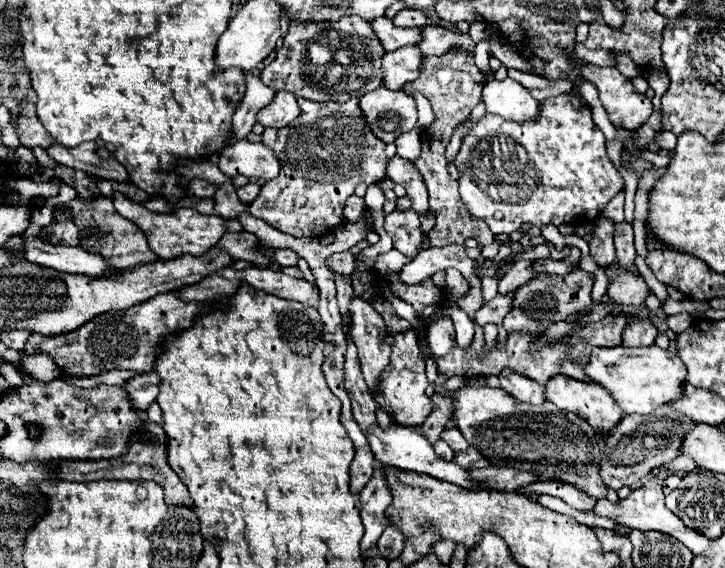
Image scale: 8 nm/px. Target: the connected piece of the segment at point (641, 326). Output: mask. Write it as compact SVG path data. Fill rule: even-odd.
M637 320L627 324L627 328L623 330L623 344L647 346L647 344L653 344L655 336L657 336L657 328L651 320Z

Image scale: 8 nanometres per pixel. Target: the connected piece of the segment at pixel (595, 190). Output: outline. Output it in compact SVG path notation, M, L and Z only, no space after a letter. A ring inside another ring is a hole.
M561 94L561 96L555 96L555 98L547 98L545 102L541 102L541 114L539 114L539 120L533 120L533 122L509 122L509 120L503 120L501 116L497 114L485 114L471 130L469 134L465 134L463 142L461 142L461 150L453 162L459 170L459 192L461 192L461 198L465 202L465 206L469 208L469 212L483 220L493 234L511 234L515 230L519 230L523 224L533 224L533 226L545 226L545 224L553 224L553 226L561 226L561 224L581 224L581 222L591 222L595 220L603 208L607 206L607 202L623 190L623 178L619 174L619 170L611 164L609 156L607 156L607 150L605 150L605 136L603 132L597 128L597 124L593 122L591 118L591 108L587 104L583 104L579 98L571 96L571 94Z

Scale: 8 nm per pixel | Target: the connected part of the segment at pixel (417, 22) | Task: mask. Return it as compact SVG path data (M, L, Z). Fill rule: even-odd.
M405 8L401 10L393 22L401 28L411 28L411 26L425 26L427 24L427 16L421 12L421 10L411 10L411 8Z

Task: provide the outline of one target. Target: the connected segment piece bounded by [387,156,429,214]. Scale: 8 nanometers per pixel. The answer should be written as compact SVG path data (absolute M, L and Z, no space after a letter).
M393 156L387 164L387 178L391 178L393 182L405 186L407 196L411 198L411 204L419 214L429 210L427 186L423 182L423 176L419 174L417 166L411 160L405 160L401 156Z

